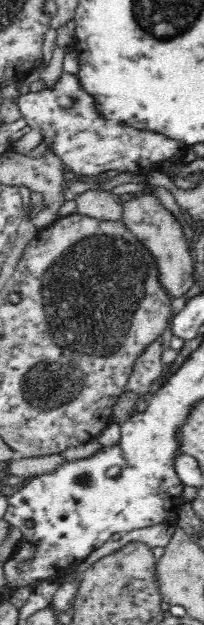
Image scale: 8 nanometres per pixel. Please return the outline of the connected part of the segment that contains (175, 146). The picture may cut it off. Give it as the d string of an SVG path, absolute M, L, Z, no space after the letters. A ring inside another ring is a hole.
M63 71L59 79L53 84L53 88L43 89L40 92L27 95L19 94L16 99L22 116L27 120L26 124L31 128L39 128L48 148L53 151L61 160L62 163L70 168L71 171L78 175L85 175L87 178L107 172L107 170L120 170L120 174L103 183L95 182L89 179L85 182L76 181L68 182L65 186L63 197L65 201L73 200L87 190L107 191L119 185L121 178L125 178L125 174L140 173L147 177L149 172L153 172L155 164L163 162L163 160L175 160L181 158L188 146L185 143L180 143L177 140L167 138L167 136L157 132L135 129L121 123L119 121L107 120L97 111L93 96L90 96L82 87L77 79L77 75Z

